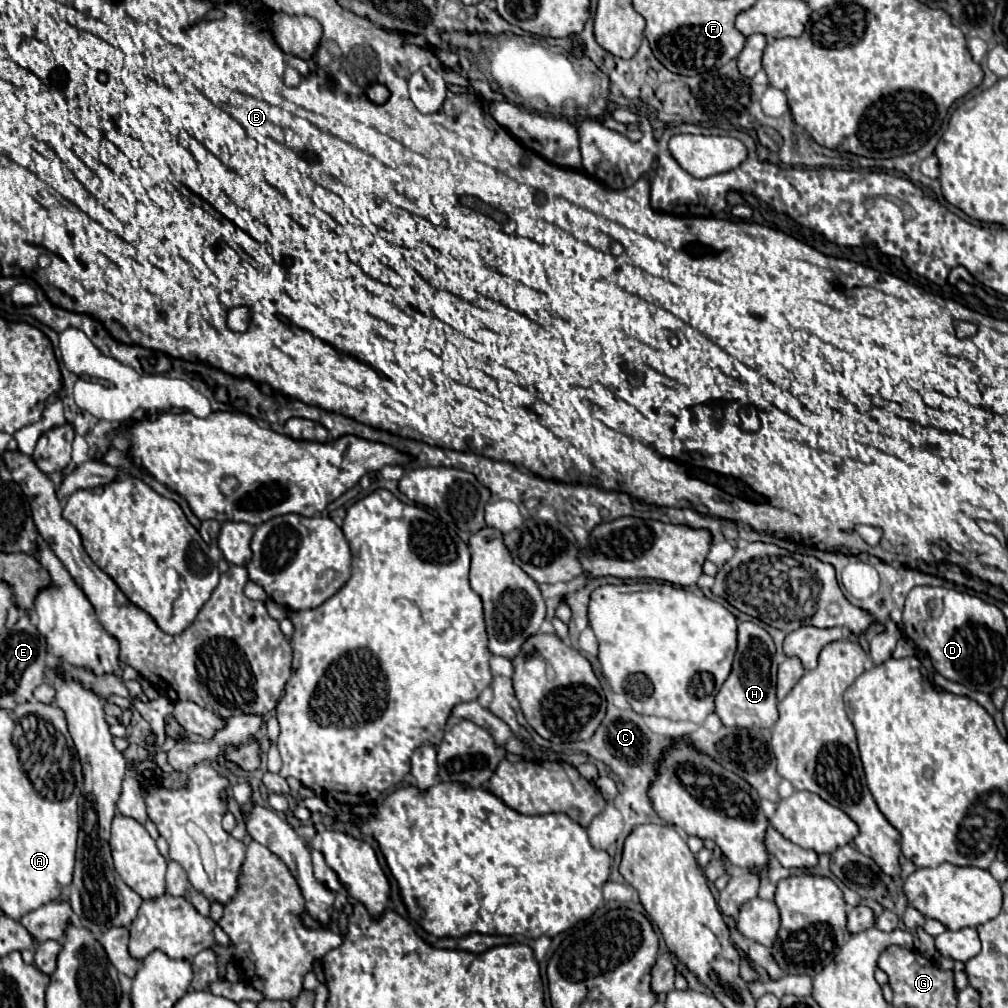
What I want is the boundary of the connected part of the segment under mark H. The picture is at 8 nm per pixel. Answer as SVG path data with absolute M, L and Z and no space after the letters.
M742 621L738 625L738 649L734 655L732 671L724 681L724 687L716 695L716 713L726 727L772 727L778 719L778 699L776 699L776 673L774 673L774 641L760 625L752 621Z

